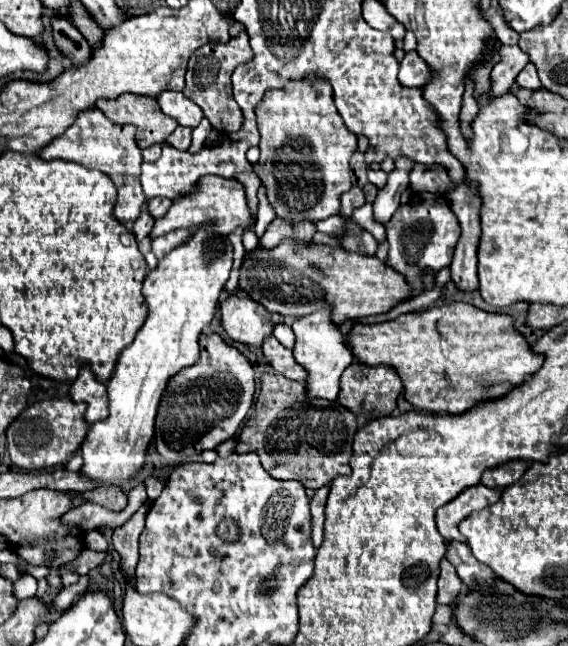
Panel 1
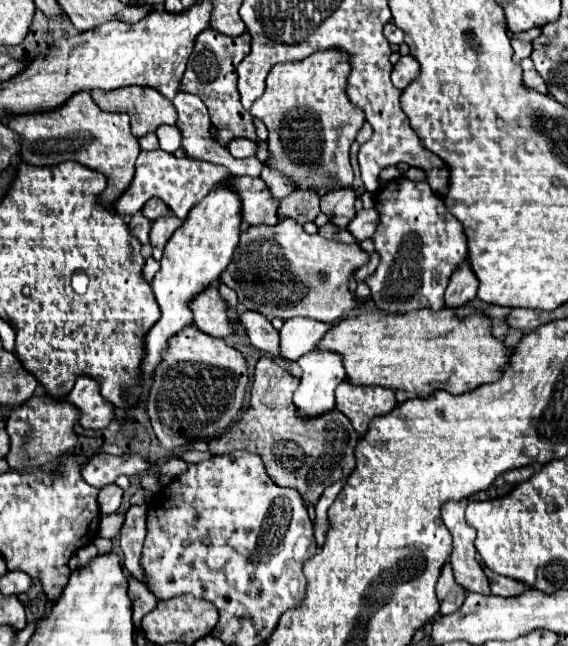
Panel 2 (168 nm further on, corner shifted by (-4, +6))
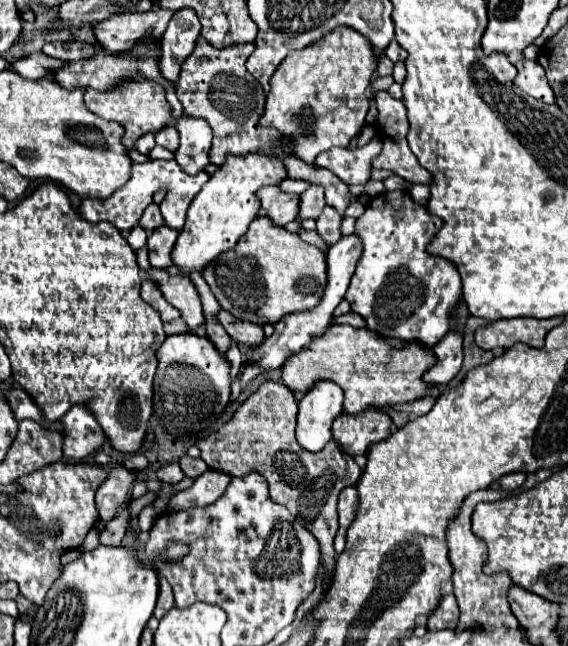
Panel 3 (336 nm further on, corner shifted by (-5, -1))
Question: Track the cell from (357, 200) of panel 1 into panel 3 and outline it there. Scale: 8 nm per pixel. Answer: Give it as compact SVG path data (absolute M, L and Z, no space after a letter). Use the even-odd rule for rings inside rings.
M327 205L321 213L321 217L317 219L317 233L325 239L325 243L333 245L341 239L341 221L343 217L337 213L335 207Z

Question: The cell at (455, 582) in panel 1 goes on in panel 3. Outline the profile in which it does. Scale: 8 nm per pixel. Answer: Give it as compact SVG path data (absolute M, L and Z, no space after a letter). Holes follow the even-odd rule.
M453 593L443 595L439 607L429 617L429 629L455 629L459 623L459 607Z

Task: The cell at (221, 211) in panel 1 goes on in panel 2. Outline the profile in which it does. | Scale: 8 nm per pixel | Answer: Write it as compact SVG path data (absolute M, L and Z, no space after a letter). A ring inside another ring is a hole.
M240 176L232 180L234 190L242 198L242 218L244 222L256 226L256 224L278 224L278 200L270 196L270 190L266 188L266 182L262 178L250 178Z

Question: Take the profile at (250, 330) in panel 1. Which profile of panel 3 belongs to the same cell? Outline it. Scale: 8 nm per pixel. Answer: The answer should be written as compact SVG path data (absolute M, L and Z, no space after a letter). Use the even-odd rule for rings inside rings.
M151 269L147 275L159 283L159 289L163 291L163 297L175 309L179 309L181 317L187 323L187 329L193 331L193 333L203 331L205 315L203 315L199 293L197 293L195 285L191 283L191 279L187 279L185 275L179 275L179 277L177 275L167 275L165 271L159 271L159 269Z

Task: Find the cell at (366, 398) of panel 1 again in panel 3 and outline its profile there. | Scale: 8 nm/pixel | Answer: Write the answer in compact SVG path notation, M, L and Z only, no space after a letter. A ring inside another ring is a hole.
M367 407L357 415L341 413L333 421L333 437L349 455L367 453L371 443L387 439L391 433L391 417L377 407Z

